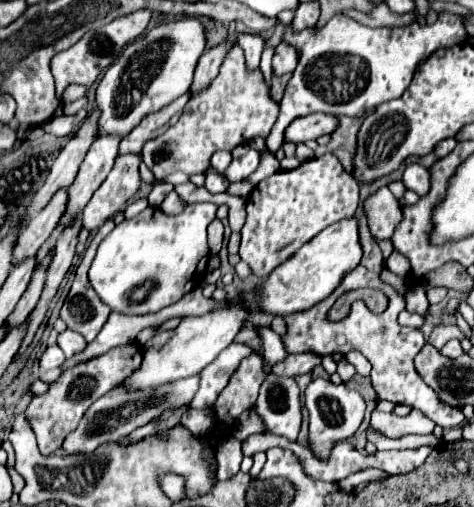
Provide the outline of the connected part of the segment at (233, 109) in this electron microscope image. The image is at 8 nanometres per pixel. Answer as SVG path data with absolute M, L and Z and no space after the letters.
M234 46L208 88L192 94L180 120L164 134L144 144L142 160L156 180L162 180L166 174L176 170L188 176L202 174L210 168L210 158L216 150L234 150L236 146L246 144L256 136L266 138L278 118L278 110L280 106L268 94L262 72L254 70L248 74L244 52L240 46Z

